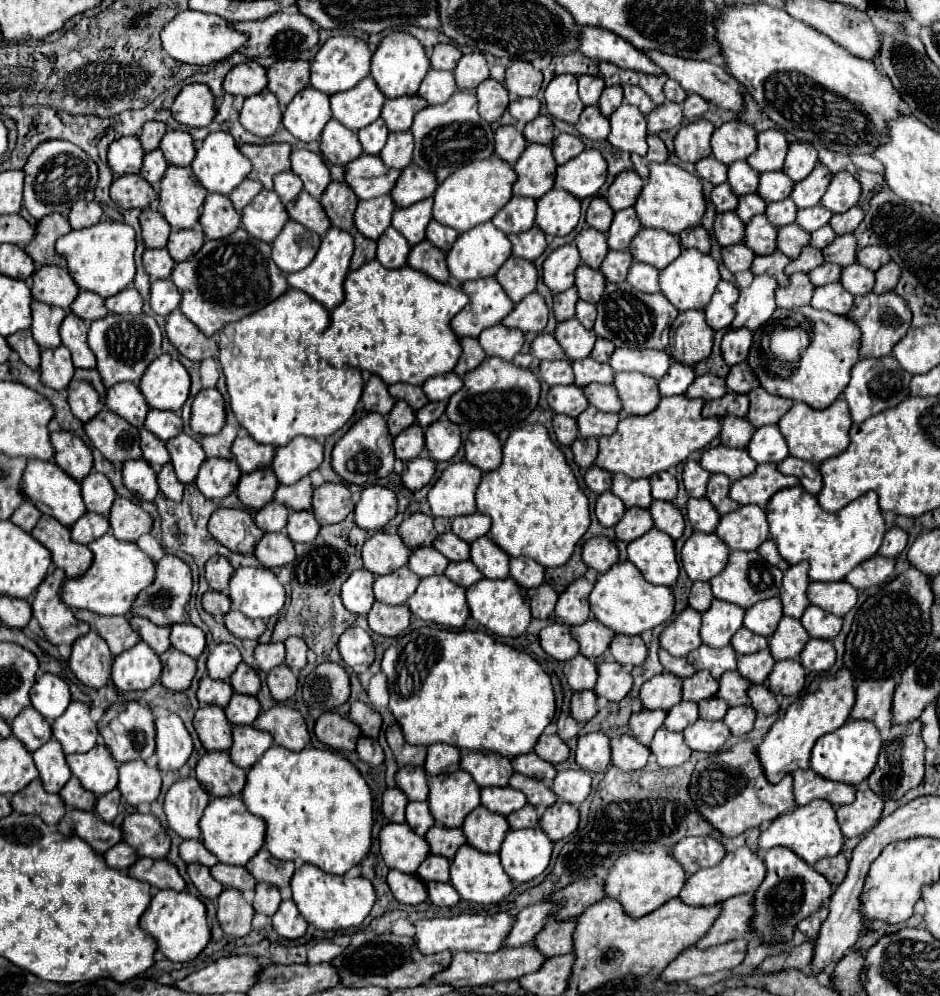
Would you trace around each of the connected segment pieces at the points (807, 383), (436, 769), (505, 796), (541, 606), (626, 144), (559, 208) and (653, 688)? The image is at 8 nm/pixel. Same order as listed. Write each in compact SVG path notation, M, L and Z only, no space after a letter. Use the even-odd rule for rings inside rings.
M803 306L801 316L817 316L817 320L813 320L813 336L809 336L809 348L801 354L801 360L797 360L797 364L789 364L789 368L785 368L785 364L777 364L777 360L769 360L769 356L761 352L763 332L755 332L755 342L747 362L767 392L791 398L795 402L805 402L821 410L833 404L849 384L851 368L859 360L861 330L847 316L839 316L827 310L815 310L811 306Z
M431 744L427 750L425 772L429 776L437 776L441 772L449 772L451 768L459 770L459 762L461 762L461 750L453 748L451 744Z
M493 786L493 788L483 788L481 790L481 804L485 808L489 808L491 812L509 816L511 812L523 808L527 804L527 798L525 798L523 792L519 792L511 786L505 786L505 788Z
M541 584L539 588L533 588L527 592L529 600L531 600L531 614L533 618L549 618L555 610L555 604L559 600L559 594L553 586L549 584Z
M621 104L611 120L611 134L609 134L609 142L617 148L617 150L625 150L625 152L635 152L639 156L647 154L647 118L639 112L637 106L631 104Z
M553 188L537 200L537 226L549 236L567 236L581 218L581 202L567 190Z
M671 672L653 676L641 688L641 702L647 710L671 710L681 702L681 678Z

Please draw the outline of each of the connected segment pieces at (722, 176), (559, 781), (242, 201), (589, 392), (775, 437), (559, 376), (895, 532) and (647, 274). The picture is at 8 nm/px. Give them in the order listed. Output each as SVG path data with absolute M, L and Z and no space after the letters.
M711 156L699 160L699 162L695 164L695 168L697 168L697 174L699 174L703 180L709 180L709 182L715 180L715 182L713 182L715 186L727 180L727 164L721 164L719 160L715 160L715 158L711 158Z
M561 770L551 788L561 800L579 806L591 794L591 774L587 770Z
M243 180L231 194L229 194L229 198L231 198L231 202L233 202L233 206L241 212L259 192L263 190L263 186L257 182L257 180Z
M589 384L583 388L589 404L601 412L621 412L621 400L613 384Z
M777 424L757 428L747 450L757 464L761 464L761 462L775 462L777 464L789 456L785 436L781 434Z
M543 360L541 366L539 366L539 374L545 382L573 382L573 370L571 370L571 364L567 360L555 360L555 362L549 362L549 360Z
M899 526L889 528L887 534L885 534L885 538L883 538L883 544L879 548L879 554L887 554L889 558L897 558L905 550L907 538L909 538L907 530L903 530Z
M633 262L633 266L629 268L627 282L641 292L659 292L659 270L649 264Z

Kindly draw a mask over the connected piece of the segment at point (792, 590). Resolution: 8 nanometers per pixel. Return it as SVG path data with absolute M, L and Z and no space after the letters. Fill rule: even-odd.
M801 562L801 564L789 566L789 570L783 576L781 600L783 600L785 616L801 618L805 608L809 606L809 598L807 598L809 576L807 576L807 570L809 570L809 564Z

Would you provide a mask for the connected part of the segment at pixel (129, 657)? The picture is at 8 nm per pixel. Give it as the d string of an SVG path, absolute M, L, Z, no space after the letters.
M139 642L113 660L113 682L121 692L147 690L161 676L163 664L149 644Z

